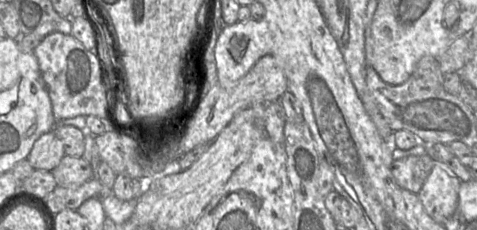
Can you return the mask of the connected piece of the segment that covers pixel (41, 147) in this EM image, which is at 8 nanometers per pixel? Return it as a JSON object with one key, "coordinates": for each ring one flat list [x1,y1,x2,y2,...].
{"coordinates":[[48,132,34,143,27,160,35,170,52,171,64,156,62,142,54,132]]}

